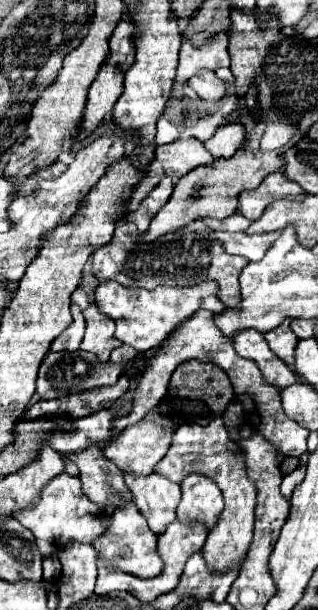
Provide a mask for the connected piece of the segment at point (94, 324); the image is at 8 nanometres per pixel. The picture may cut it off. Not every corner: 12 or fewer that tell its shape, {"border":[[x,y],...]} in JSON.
{"border":[[90,304],[84,310],[86,334],[80,348],[100,362],[120,346],[116,324]]}

